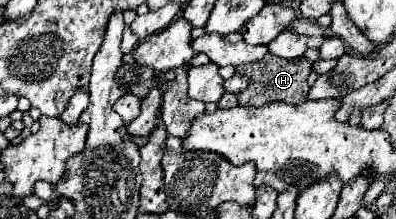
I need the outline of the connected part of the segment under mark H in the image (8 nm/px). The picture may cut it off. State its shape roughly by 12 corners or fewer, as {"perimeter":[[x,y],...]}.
{"perimeter":[[307,58],[241,64],[239,106],[307,100]]}

